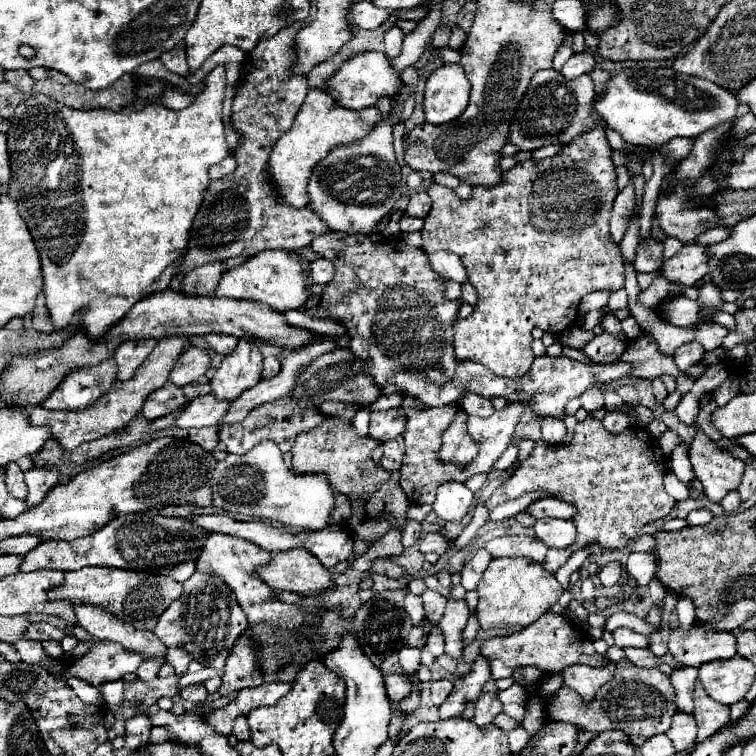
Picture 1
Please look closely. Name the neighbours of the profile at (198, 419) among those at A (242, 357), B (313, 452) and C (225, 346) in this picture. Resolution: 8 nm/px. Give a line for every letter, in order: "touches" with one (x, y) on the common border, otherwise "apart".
A: touches (219, 399)
B: apart
C: apart

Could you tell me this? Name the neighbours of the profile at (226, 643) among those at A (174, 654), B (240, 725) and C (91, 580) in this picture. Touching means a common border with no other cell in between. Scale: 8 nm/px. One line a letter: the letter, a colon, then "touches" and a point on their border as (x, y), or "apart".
A: touches (183, 649)
B: apart
C: touches (168, 605)

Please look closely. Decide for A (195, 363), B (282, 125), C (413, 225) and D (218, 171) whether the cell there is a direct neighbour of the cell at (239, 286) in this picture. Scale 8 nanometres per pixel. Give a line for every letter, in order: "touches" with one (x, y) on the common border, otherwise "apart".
A: apart
B: touches (272, 249)
C: apart
D: apart

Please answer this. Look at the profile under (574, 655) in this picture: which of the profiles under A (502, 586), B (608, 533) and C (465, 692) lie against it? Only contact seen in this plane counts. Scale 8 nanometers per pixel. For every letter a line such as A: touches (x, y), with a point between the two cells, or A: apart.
A: touches (536, 619)
B: apart
C: touches (489, 663)

